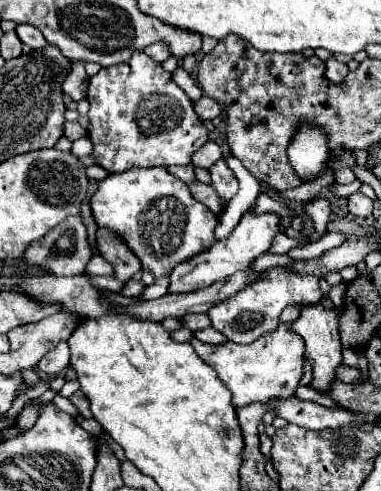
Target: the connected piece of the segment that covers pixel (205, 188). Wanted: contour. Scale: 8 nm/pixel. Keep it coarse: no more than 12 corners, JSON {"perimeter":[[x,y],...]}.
{"perimeter":[[192,182],[194,192],[202,204],[212,208],[218,216],[226,210],[226,202],[212,186]]}

